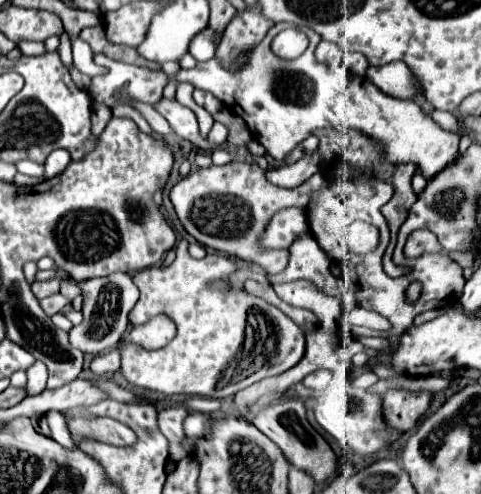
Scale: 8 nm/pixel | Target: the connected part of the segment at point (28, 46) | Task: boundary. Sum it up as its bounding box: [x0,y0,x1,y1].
[17,41,45,55]

